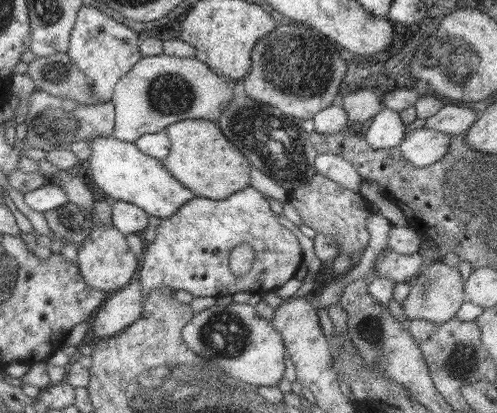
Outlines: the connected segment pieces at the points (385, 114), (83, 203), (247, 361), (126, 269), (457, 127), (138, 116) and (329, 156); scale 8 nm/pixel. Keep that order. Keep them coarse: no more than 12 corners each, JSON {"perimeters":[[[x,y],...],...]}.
{"perimeters":[[[384,106],[362,131],[374,149],[400,146],[400,113]],[[74,170],[48,175],[46,185],[60,186],[70,202],[92,216],[96,199]],[[250,303],[182,328],[192,352],[255,387],[284,378],[285,342]],[[93,224],[78,248],[86,284],[113,294],[138,258],[114,224]],[[444,105],[424,128],[466,134],[481,113]],[[143,56],[118,80],[114,134],[215,121],[240,82],[204,61]],[[317,153],[315,172],[360,193],[356,167],[336,153]]]}

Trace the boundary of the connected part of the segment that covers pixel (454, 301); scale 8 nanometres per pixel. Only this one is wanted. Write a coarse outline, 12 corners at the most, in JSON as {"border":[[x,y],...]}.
{"border":[[434,261],[409,282],[407,322],[442,324],[466,299],[460,271]]}

